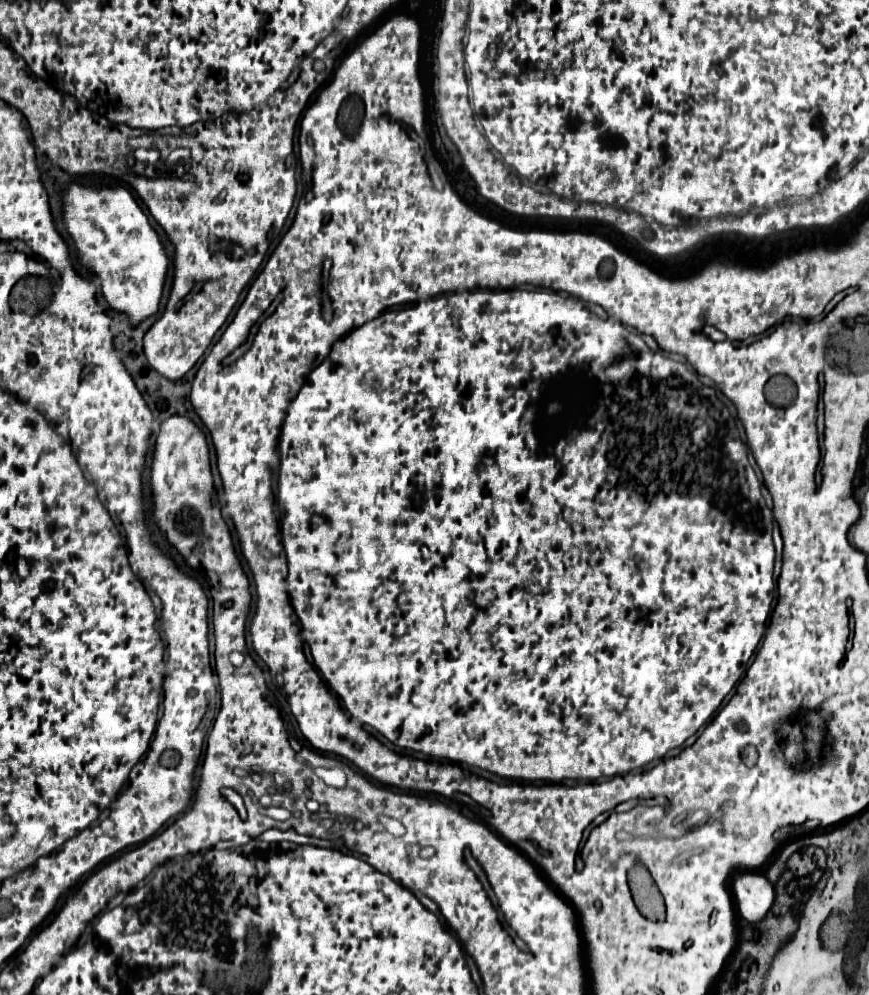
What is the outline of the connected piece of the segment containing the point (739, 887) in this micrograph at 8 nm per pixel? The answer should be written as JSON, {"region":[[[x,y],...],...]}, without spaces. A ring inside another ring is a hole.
{"region":[[[755,872],[735,876],[733,894],[741,916],[753,924],[765,920],[769,906],[773,906],[775,900],[775,888],[771,882]]]}

